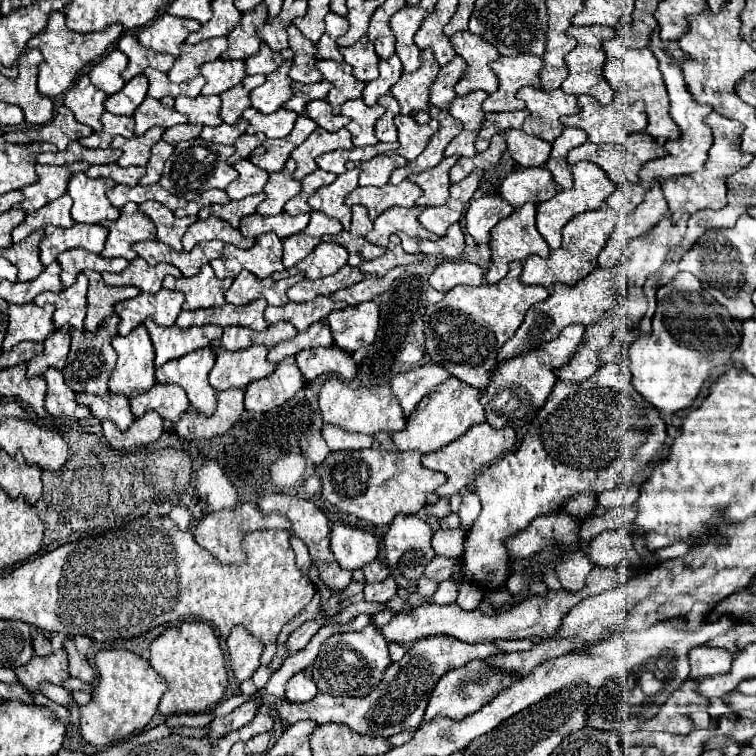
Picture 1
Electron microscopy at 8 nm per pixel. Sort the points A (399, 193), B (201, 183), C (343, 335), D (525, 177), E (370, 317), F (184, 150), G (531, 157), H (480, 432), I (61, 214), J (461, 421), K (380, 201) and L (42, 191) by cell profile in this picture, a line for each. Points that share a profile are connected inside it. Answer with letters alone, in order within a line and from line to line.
A K
B F
C E
D
G
H
I
J
L

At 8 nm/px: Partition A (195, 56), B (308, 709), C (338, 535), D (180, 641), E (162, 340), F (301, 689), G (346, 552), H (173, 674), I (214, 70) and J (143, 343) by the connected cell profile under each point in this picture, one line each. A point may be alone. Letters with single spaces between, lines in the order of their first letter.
A
B
C G
D H
E
F
I
J

